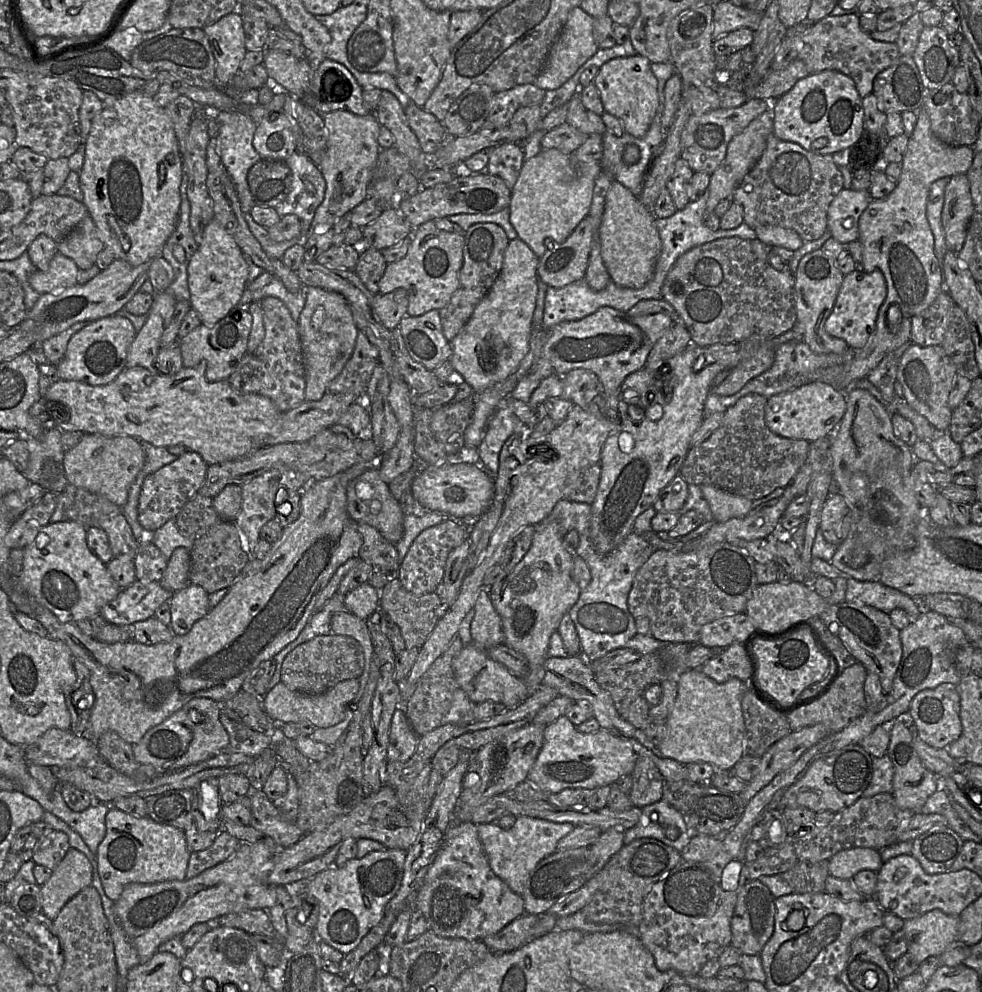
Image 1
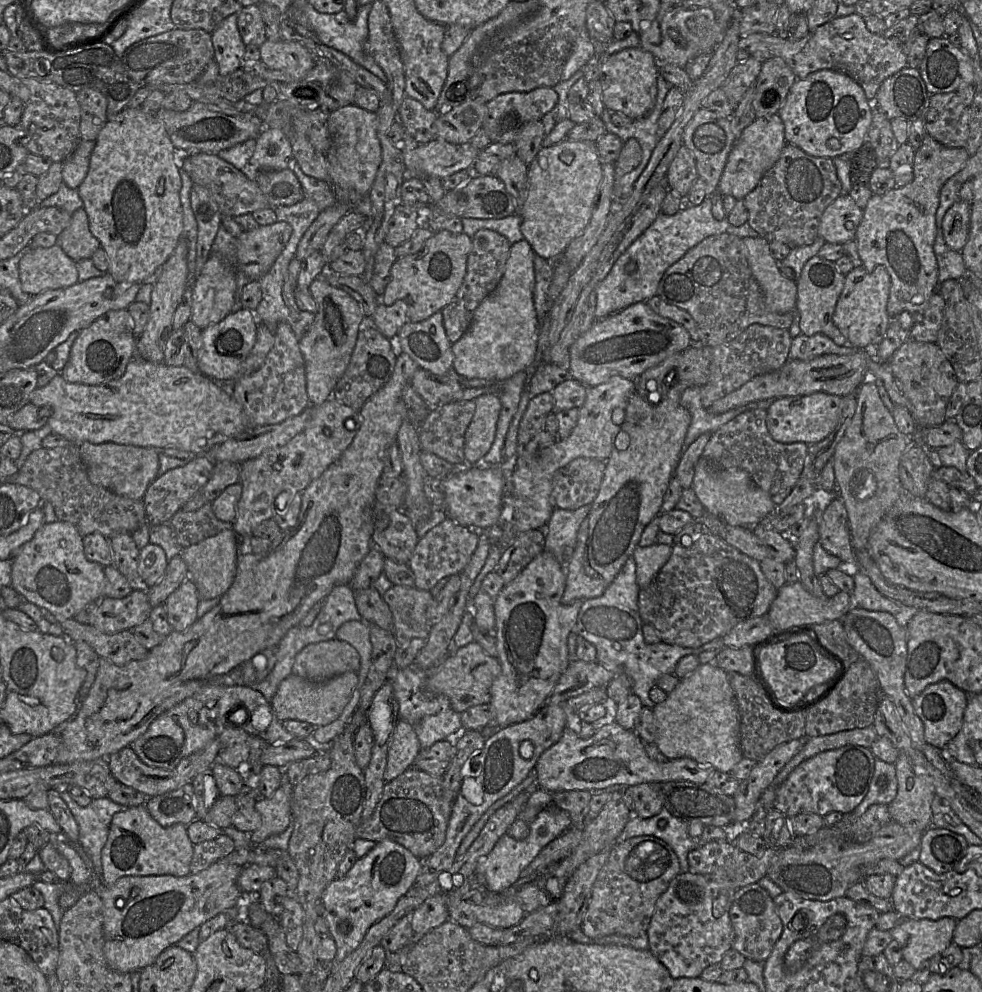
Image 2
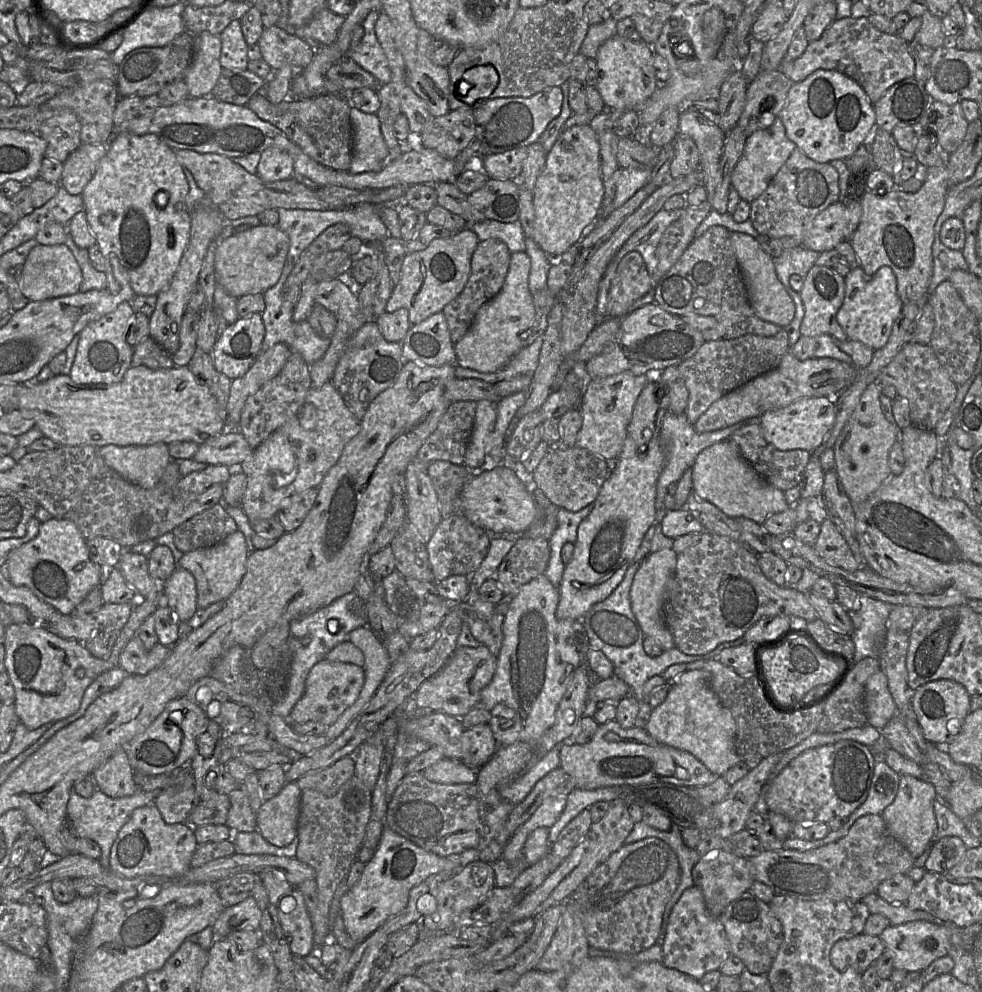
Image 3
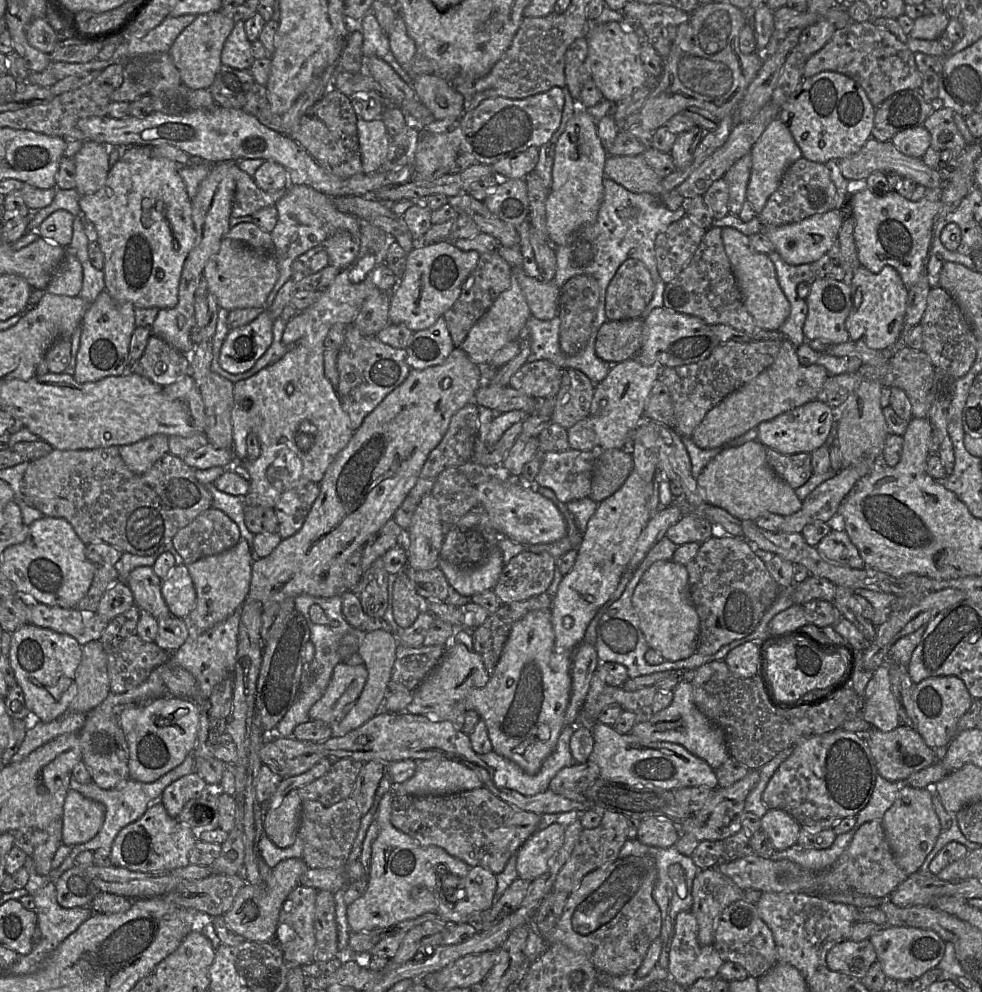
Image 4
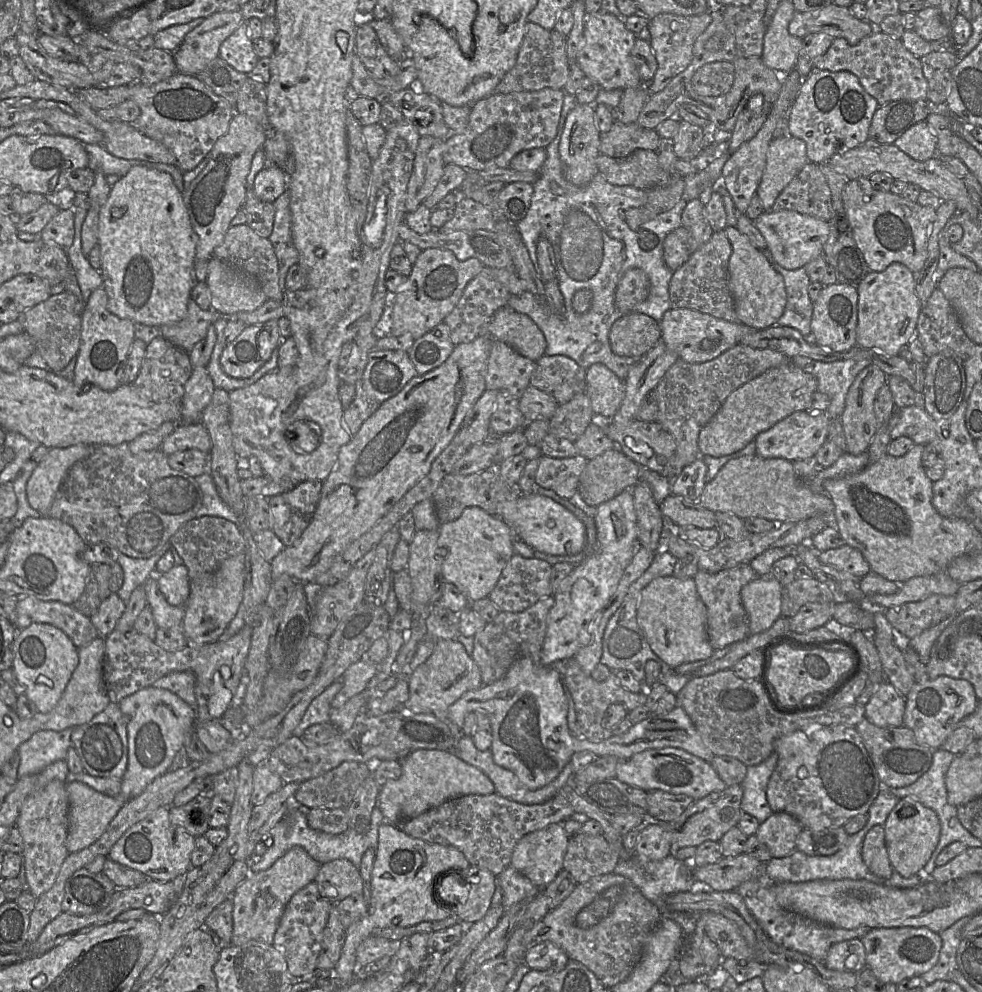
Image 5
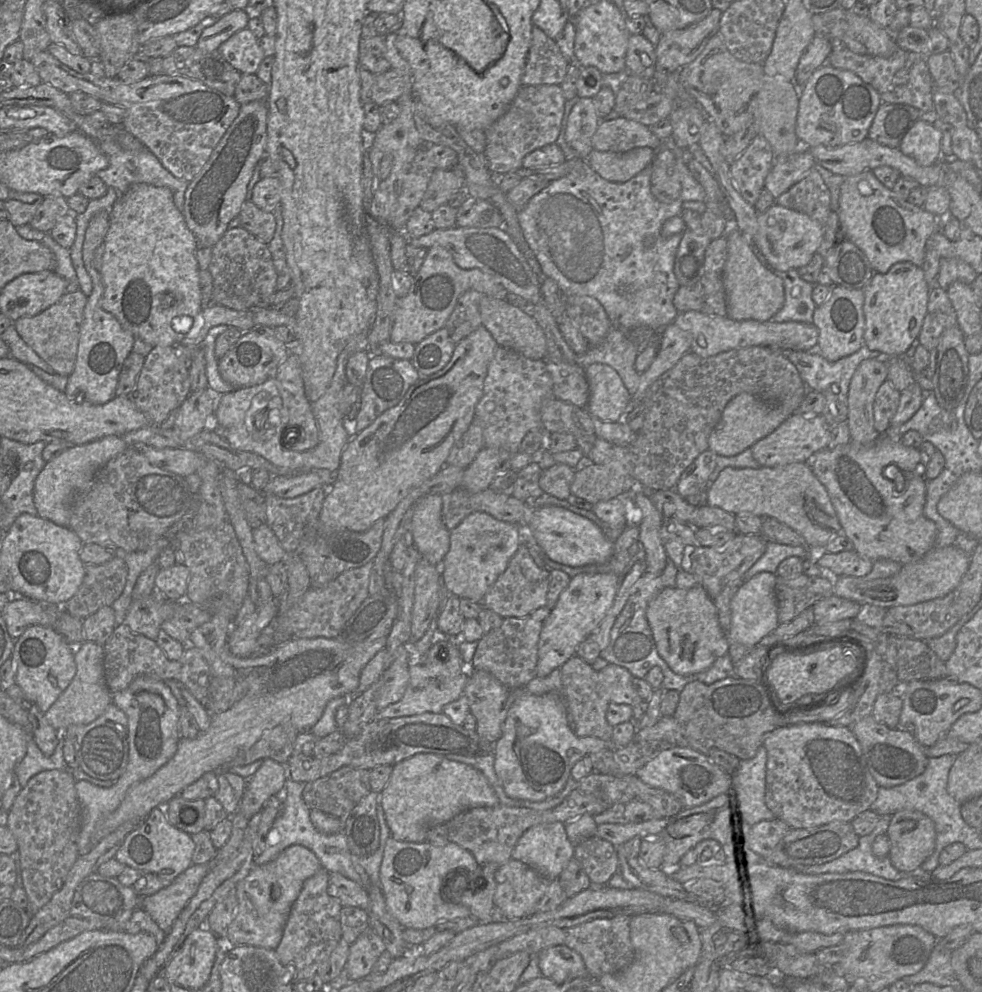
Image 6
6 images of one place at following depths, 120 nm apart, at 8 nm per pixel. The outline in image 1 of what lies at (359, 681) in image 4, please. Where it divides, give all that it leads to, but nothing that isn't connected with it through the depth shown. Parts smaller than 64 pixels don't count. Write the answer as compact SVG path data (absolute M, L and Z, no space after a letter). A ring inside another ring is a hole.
M348 679L339 682L323 694L308 696L288 689L279 682L261 699L268 716L277 724L292 722L309 722L315 728L328 728L340 723L359 689L359 679Z

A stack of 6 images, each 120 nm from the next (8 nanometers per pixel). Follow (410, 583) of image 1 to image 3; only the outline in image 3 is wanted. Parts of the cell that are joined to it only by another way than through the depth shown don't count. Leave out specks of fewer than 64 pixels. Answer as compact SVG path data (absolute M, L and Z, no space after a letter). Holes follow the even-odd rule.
M456 513L442 519L430 540L425 544L434 582L438 583L449 576L471 576L485 558L491 534L473 524L464 514Z

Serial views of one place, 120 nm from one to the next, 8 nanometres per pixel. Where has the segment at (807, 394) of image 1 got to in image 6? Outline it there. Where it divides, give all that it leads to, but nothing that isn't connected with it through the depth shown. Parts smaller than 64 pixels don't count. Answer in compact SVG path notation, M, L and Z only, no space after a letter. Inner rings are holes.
M796 412L782 422L778 428L751 446L753 458L764 467L784 466L794 462L809 463L812 457L830 440L830 426L821 415L805 416Z

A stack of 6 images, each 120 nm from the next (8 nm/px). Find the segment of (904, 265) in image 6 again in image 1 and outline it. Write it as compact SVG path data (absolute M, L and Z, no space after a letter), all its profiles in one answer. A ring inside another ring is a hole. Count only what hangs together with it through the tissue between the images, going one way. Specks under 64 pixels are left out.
M878 269L870 273L853 271L845 275L833 310L825 320L826 332L832 337L844 340L852 349L861 349L867 344L875 331L878 310L886 295L885 277Z

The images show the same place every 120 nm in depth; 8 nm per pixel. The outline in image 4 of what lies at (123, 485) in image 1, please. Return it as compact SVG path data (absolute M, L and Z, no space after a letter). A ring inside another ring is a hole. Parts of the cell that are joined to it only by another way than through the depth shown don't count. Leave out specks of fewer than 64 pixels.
M155 434L130 445L119 446L119 453L128 469L143 474L169 453L169 437Z

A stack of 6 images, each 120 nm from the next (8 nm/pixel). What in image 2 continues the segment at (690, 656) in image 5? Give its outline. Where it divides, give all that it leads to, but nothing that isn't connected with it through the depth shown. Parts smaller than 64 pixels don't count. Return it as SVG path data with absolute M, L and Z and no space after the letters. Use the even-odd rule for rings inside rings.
M665 544L637 546L633 552L639 589L647 587L671 556L672 548Z

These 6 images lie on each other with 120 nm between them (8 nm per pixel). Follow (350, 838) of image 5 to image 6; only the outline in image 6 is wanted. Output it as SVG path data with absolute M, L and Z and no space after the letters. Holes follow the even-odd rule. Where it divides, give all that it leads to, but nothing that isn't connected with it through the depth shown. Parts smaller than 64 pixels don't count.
M285 769L285 784L282 792L276 795L282 804L282 809L275 819L270 829L265 850L254 858L254 865L260 866L275 860L279 854L287 847L298 844L311 850L329 873L338 872L350 880L359 884L364 890L368 890L371 886L380 886L379 879L381 862L386 841L391 836L391 831L387 825L381 802L376 807L376 815L380 827L379 847L370 856L361 857L352 854L348 848L345 829L342 831L326 835L319 832L310 820L310 809L302 798L302 791L307 783L296 782L290 778L289 769Z

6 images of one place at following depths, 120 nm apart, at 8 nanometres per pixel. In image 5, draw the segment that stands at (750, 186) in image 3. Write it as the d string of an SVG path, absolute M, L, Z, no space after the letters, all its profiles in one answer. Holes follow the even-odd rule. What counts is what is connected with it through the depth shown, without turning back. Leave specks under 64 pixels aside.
M791 135L776 136L772 139L765 170L756 191L764 212L771 210L783 189L808 163L811 162L808 160L804 141Z

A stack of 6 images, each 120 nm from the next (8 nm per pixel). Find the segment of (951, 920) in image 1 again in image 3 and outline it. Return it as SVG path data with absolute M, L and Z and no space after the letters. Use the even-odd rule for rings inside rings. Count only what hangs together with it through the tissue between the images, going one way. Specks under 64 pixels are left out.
M913 921L897 926L887 927L880 935L886 949L893 952L894 969L907 972L922 972L933 961L948 954L952 947L950 931L946 924L930 921Z

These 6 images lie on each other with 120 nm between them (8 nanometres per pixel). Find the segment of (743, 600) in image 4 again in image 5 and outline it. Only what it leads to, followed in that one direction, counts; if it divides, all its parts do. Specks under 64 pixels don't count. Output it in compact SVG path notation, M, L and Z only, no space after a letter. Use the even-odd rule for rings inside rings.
M740 563L717 573L699 570L695 576L697 592L707 608L707 635L714 650L722 649L732 643L745 639L749 632L749 617L741 600L741 590L759 575L750 563Z

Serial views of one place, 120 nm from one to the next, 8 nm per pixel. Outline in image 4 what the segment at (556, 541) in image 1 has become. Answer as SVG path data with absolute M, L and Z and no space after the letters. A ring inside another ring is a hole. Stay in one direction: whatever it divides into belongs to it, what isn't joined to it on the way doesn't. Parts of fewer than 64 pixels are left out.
M551 609L529 612L512 627L486 686L467 695L465 710L476 711L485 722L493 752L535 775L554 751L564 727L571 670L570 651L560 651L555 646Z

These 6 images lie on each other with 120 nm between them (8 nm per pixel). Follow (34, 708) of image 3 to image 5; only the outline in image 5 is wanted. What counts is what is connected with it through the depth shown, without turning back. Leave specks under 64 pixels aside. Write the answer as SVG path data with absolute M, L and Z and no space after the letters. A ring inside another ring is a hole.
M32 623L23 630L18 630L11 646L12 669L25 687L26 696L36 705L38 712L50 712L60 700L79 663L78 648L65 632L46 623Z

